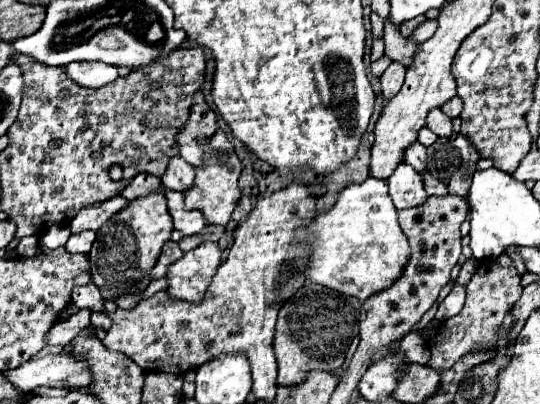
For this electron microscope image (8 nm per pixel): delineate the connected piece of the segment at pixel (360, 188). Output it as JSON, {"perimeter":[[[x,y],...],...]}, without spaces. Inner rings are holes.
{"perimeter":[[[368,177],[362,185],[346,187],[338,195],[338,203],[330,211],[320,213],[320,217],[316,217],[312,225],[296,229],[296,237],[306,239],[310,249],[308,281],[336,289],[338,293],[344,293],[344,295],[352,295],[362,303],[368,297],[372,297],[372,293],[392,287],[400,279],[400,273],[404,273],[404,265],[410,257],[406,235],[402,233],[398,223],[398,211],[394,209],[394,203],[388,195],[388,185],[374,177]]]}

